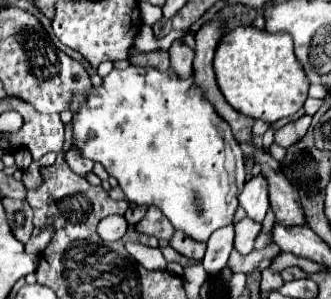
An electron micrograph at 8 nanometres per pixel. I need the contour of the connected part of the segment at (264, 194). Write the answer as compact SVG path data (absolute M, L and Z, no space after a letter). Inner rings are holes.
M252 177L246 187L242 189L240 197L238 197L240 205L244 207L246 215L250 219L254 219L256 223L262 223L264 221L264 215L268 211L268 189L266 189L266 181L264 177Z

